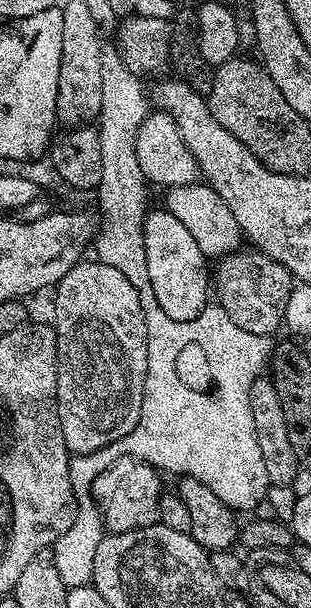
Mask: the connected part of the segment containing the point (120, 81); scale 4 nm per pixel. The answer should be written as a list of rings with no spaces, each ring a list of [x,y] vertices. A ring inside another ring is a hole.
[[[104,49],[102,108],[98,119],[102,160],[102,178],[98,195],[100,194],[100,210],[104,213],[104,219],[99,219],[98,222],[99,230],[94,238],[94,251],[96,250],[95,257],[99,261],[105,262],[110,268],[118,268],[118,272],[122,272],[122,276],[126,276],[126,280],[130,280],[130,284],[134,284],[138,292],[138,300],[142,304],[148,329],[148,367],[142,396],[142,412],[138,416],[136,427],[122,440],[106,448],[89,454],[77,454],[68,459],[70,488],[74,488],[76,497],[76,515],[74,524],[70,524],[70,532],[62,532],[62,536],[58,536],[58,540],[52,543],[50,561],[58,576],[62,576],[62,584],[69,588],[91,583],[94,552],[98,552],[98,544],[106,533],[104,517],[100,514],[99,505],[94,501],[94,494],[92,498],[92,485],[95,484],[96,477],[115,458],[132,457],[137,463],[155,466],[157,471],[165,475],[176,474],[175,476],[201,481],[235,512],[254,509],[263,500],[264,493],[270,490],[266,464],[262,464],[262,451],[258,448],[258,436],[254,432],[254,416],[250,416],[250,388],[257,378],[265,373],[273,357],[274,346],[272,350],[271,344],[268,343],[271,341],[265,335],[246,332],[246,328],[238,328],[238,324],[230,320],[230,316],[219,304],[208,304],[196,319],[188,320],[186,324],[175,325],[169,321],[156,308],[158,300],[155,299],[154,288],[151,287],[146,256],[138,252],[138,240],[144,236],[144,197],[147,196],[149,187],[146,185],[142,168],[138,168],[136,137],[138,128],[147,120],[150,113],[150,94],[149,91],[148,94],[144,91],[144,86],[140,82],[143,82],[141,75],[134,73],[124,63],[119,50]]]

